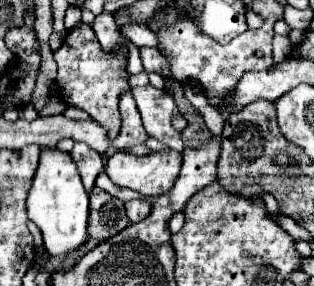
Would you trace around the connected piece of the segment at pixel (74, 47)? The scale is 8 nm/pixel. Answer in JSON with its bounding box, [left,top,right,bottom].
[54,23,128,141]

